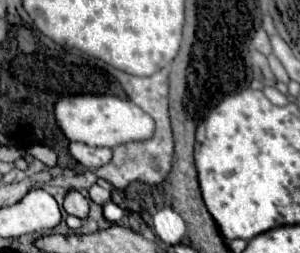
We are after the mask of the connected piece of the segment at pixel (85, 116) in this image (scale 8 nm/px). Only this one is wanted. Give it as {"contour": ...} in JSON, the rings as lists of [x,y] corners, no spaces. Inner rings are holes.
{"contour":[[[77,94],[63,96],[55,104],[55,118],[59,122],[61,132],[71,142],[83,142],[87,146],[119,146],[133,140],[147,140],[153,136],[155,124],[149,114],[139,110],[131,100],[123,100],[117,96],[93,96],[93,94]]]}

